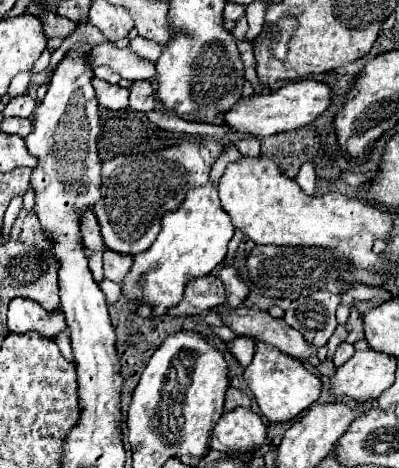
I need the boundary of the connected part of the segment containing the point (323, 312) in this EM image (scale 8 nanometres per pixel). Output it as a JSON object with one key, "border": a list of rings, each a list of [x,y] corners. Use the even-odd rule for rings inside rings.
{"border":[[[316,291],[310,297],[300,297],[290,303],[284,321],[300,331],[304,339],[314,347],[324,347],[336,329],[336,307],[340,295],[330,291]]]}

